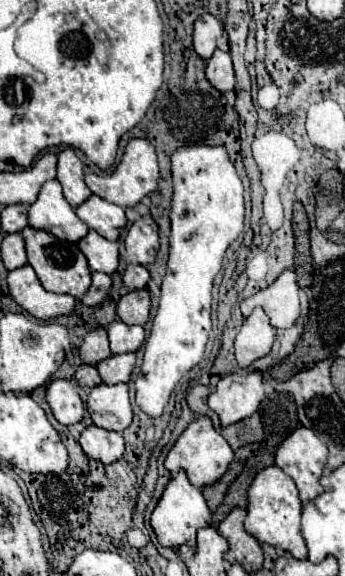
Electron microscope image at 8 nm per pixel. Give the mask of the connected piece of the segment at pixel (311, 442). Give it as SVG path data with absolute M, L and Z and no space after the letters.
M297 428L277 448L275 464L293 478L301 502L307 504L323 492L319 478L327 464L327 446L309 428Z

